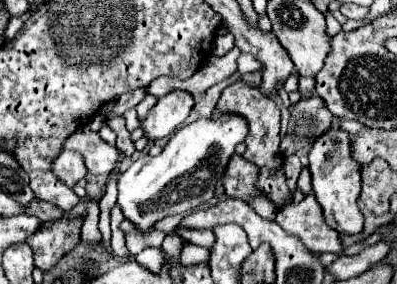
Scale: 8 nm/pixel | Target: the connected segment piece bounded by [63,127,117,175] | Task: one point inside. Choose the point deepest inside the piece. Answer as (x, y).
(100, 157)

